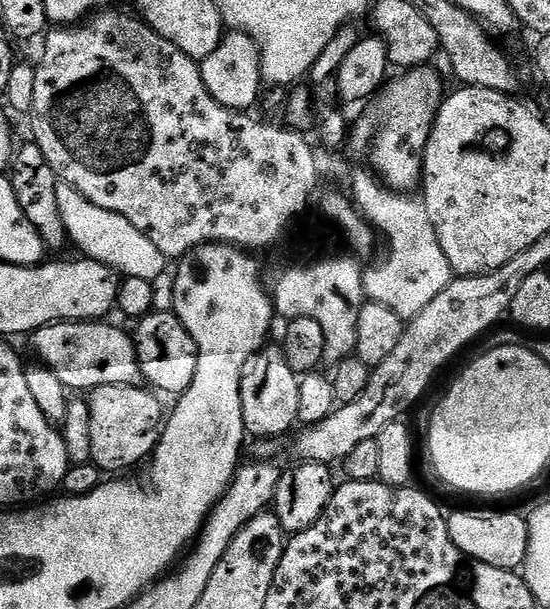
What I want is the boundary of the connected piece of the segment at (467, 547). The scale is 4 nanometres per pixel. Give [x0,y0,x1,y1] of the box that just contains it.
[447,509,530,570]

